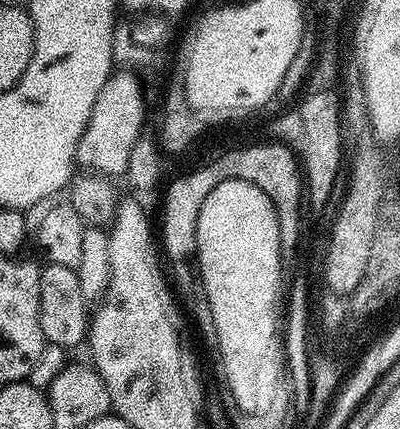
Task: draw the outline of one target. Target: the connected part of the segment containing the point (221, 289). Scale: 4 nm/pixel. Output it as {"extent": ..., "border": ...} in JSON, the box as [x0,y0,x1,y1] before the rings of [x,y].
{"extent":[195,181,283,411],"border":[[[221,181],[219,187],[215,187],[215,191],[211,191],[211,195],[207,195],[207,199],[203,199],[203,207],[199,211],[197,225],[197,250],[195,254],[195,265],[199,270],[199,285],[203,290],[203,296],[209,304],[211,315],[214,319],[215,335],[218,336],[218,345],[225,352],[225,369],[229,369],[228,377],[233,385],[233,393],[237,393],[237,401],[241,401],[241,405],[245,405],[245,409],[251,411],[267,411],[267,407],[271,407],[271,403],[275,403],[275,399],[279,397],[279,375],[283,372],[283,362],[277,357],[277,349],[283,344],[282,338],[277,337],[277,300],[282,300],[283,289],[281,291],[281,266],[283,260],[281,257],[281,244],[279,243],[279,219],[275,207],[271,203],[271,199],[259,187],[255,187],[251,181]]]}

